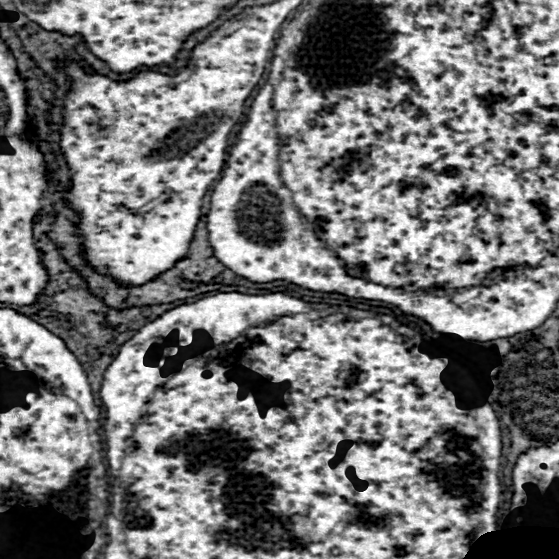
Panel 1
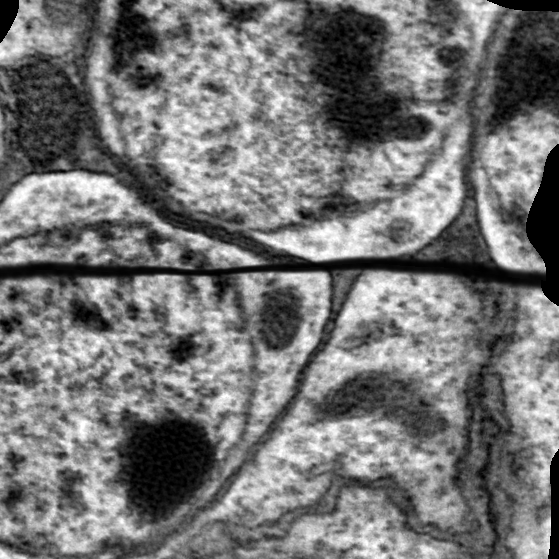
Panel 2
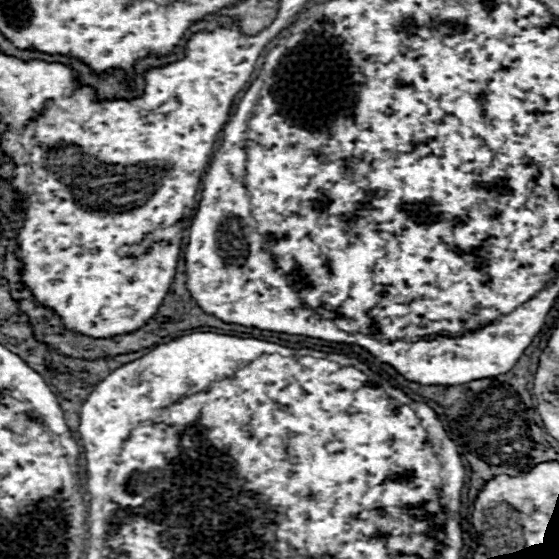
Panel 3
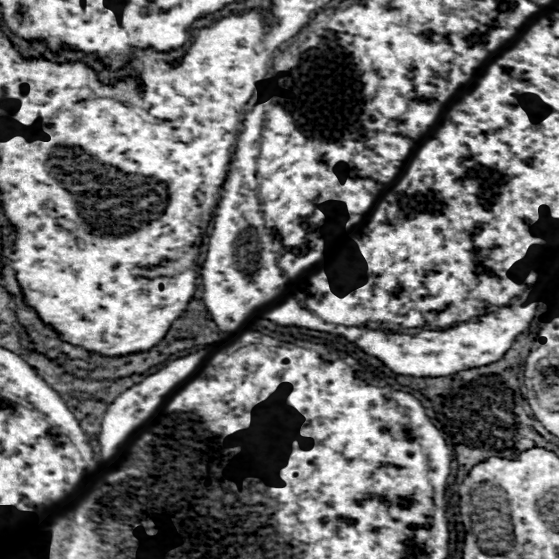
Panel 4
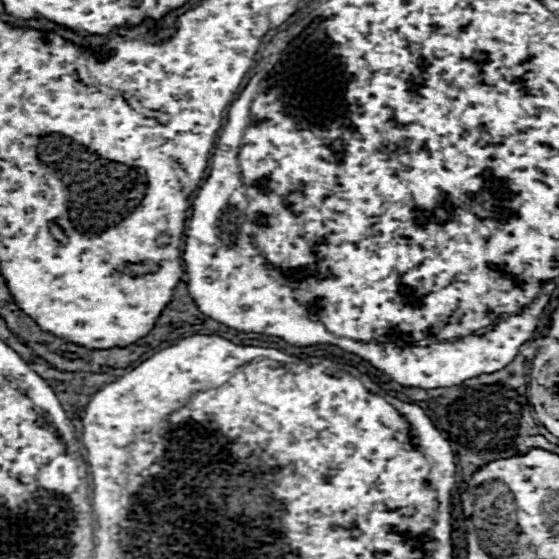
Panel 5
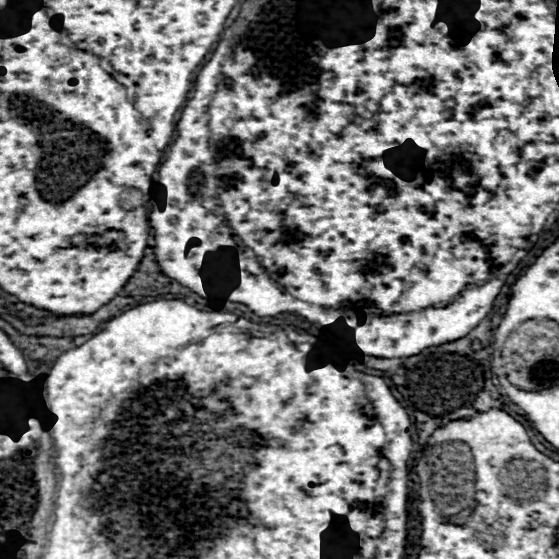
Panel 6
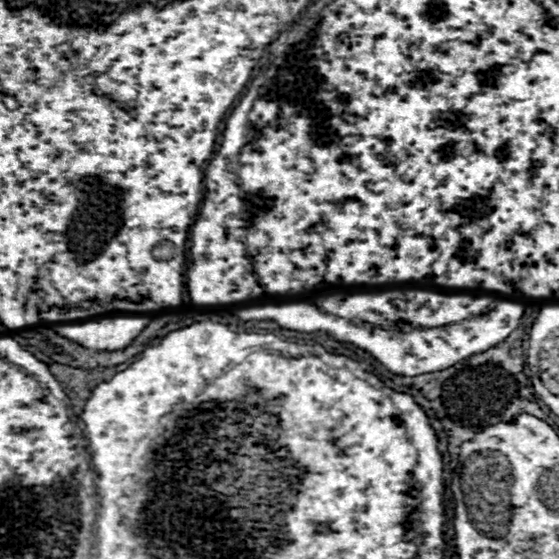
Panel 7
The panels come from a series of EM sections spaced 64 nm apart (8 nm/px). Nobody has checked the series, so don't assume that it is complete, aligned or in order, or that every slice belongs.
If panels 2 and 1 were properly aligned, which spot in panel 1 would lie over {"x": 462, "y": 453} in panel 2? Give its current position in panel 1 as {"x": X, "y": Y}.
{"x": 51, "y": 108}

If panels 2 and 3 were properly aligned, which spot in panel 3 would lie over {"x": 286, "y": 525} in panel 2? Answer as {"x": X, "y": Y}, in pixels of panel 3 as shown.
{"x": 190, "y": 47}

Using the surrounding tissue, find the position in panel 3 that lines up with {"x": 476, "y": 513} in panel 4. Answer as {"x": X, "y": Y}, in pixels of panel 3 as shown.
{"x": 484, "y": 521}

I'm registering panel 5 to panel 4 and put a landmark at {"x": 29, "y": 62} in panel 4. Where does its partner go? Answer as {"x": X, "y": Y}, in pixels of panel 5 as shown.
{"x": 20, "y": 53}

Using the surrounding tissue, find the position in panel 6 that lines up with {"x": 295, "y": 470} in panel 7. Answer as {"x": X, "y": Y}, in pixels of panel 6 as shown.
{"x": 257, "y": 443}

